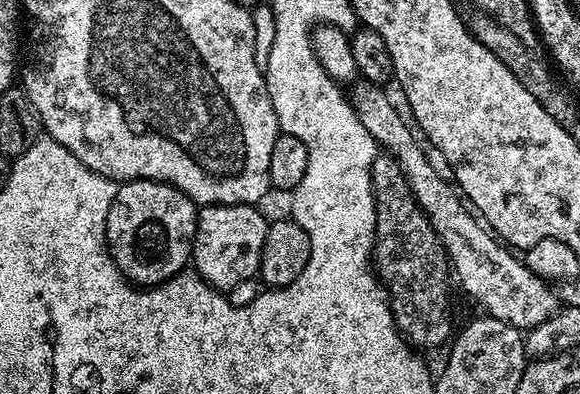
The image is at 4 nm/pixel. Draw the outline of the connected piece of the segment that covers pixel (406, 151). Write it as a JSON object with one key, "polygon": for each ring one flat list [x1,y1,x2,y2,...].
{"polygon":[[366,81,356,82,354,87,355,92,350,92,349,102,355,108,355,115,361,121,361,125,369,129,376,144,386,149,401,165,403,175,409,181,411,196,417,201,419,208,429,216,431,228,437,233,447,254,450,270,454,278,455,275,459,278,464,291,484,307,482,310,488,316,496,318,497,321,507,322,523,333,541,325,541,321,555,314,561,306,561,300,553,290,552,284,544,281,542,276,533,274,526,262,520,256,519,259,515,256,518,254,514,250,504,246,468,210,460,192,450,182,447,184,443,180,442,173,431,164,430,157,419,148,420,140,416,132,409,126,406,118,403,120,399,116,398,109,391,104,390,97,383,92,386,90,382,86]]}

